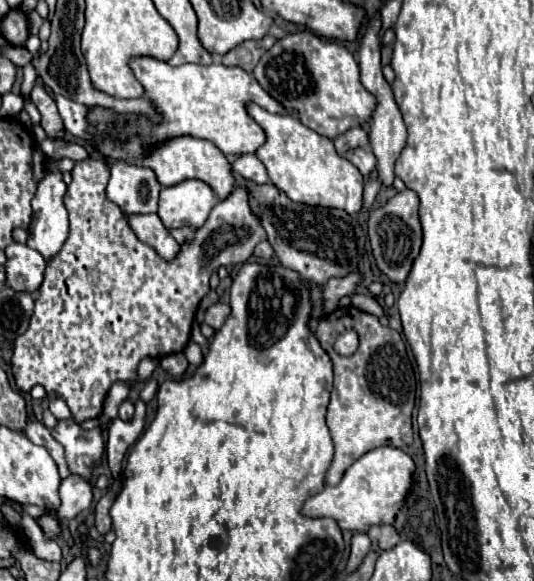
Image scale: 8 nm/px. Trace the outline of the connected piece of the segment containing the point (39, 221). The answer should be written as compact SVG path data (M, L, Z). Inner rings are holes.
M47 173L43 181L37 185L37 193L31 201L33 219L29 225L29 241L31 249L37 249L45 261L51 261L63 247L69 233L67 209L63 205L67 185L61 179L61 173Z

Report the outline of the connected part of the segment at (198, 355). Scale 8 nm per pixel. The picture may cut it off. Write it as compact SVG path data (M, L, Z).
M189 341L189 345L183 351L183 355L187 357L187 361L189 361L191 367L197 367L203 361L203 351L201 351L201 347L195 341Z

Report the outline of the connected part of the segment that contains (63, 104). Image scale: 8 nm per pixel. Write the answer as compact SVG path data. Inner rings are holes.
M55 95L55 101L65 121L65 129L79 139L87 139L87 107L61 95Z

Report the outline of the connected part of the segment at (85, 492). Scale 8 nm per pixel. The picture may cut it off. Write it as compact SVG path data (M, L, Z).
M69 475L67 479L63 479L59 487L59 495L61 495L61 505L59 509L51 509L51 513L61 521L73 519L77 513L87 509L93 501L91 483L79 475Z

